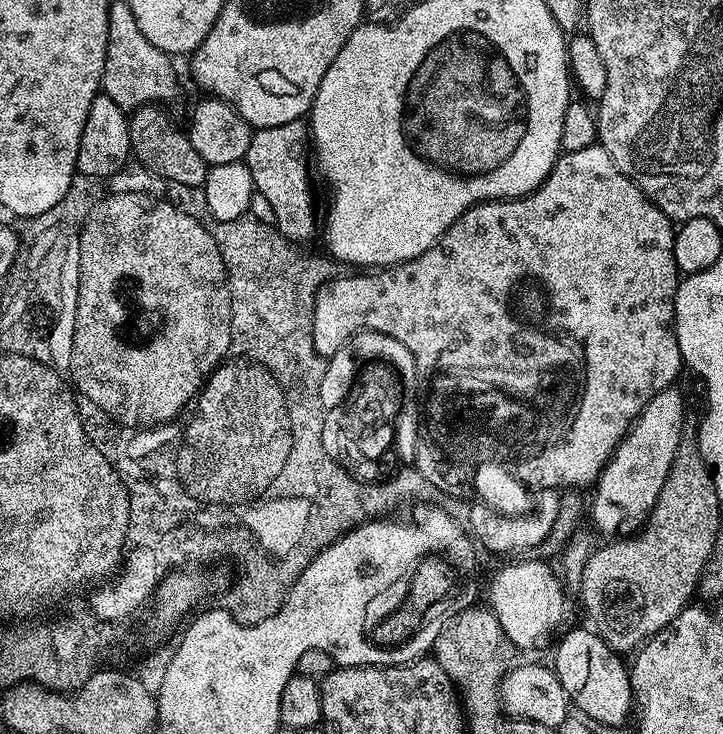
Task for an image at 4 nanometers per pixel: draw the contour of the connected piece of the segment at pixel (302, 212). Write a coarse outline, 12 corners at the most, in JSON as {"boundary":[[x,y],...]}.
{"boundary":[[310,128],[253,131],[246,163],[290,242],[317,235]]}

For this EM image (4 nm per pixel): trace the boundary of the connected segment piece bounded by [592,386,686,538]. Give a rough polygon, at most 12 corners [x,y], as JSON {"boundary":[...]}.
{"boundary":[[673,386],[608,458],[592,524],[640,531],[670,474],[686,397]]}

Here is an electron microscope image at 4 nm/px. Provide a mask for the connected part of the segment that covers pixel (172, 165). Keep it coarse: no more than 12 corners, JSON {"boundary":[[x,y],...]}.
{"boundary":[[160,104],[128,116],[135,163],[153,176],[203,185],[210,165]]}

